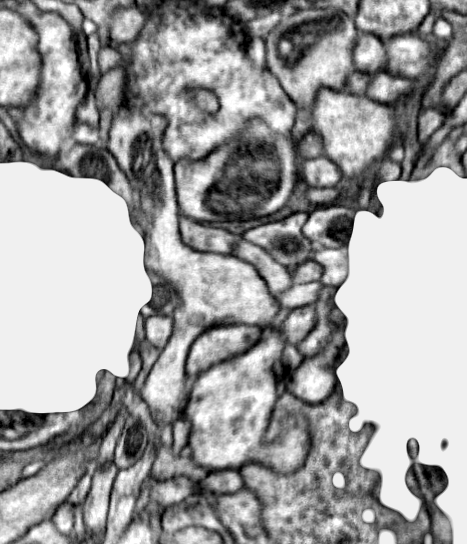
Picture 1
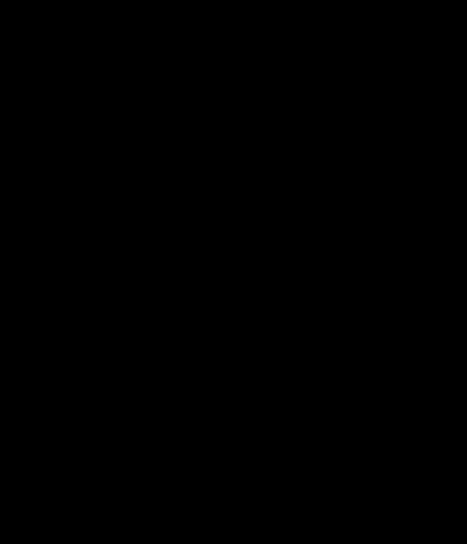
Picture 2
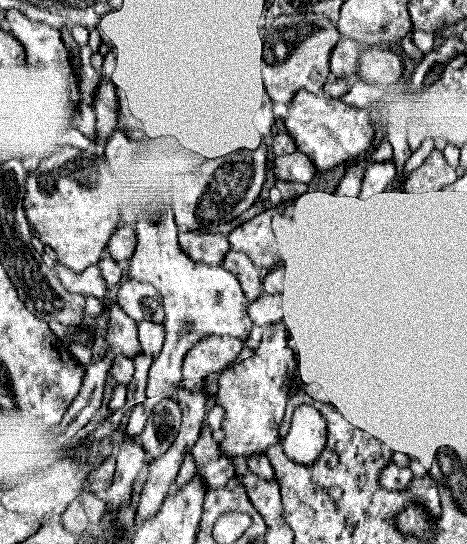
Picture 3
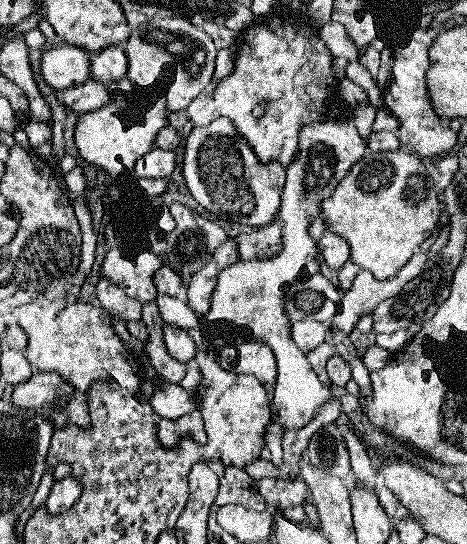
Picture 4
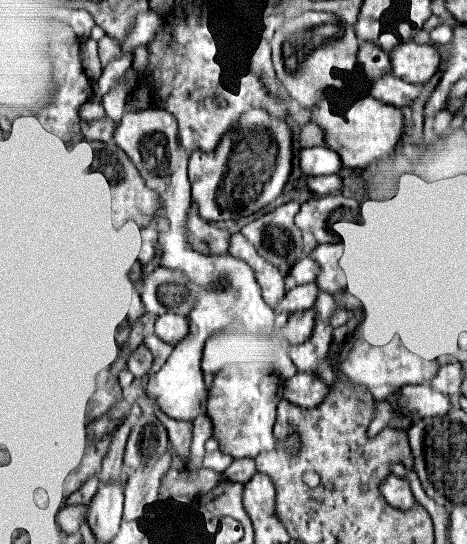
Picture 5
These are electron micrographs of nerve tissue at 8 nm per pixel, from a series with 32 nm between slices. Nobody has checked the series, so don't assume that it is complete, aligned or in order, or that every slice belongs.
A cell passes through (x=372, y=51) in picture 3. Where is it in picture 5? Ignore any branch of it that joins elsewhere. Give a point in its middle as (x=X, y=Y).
(x=416, y=64)

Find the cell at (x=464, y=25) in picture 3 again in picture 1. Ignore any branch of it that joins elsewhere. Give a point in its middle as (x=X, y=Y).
(x=456, y=20)

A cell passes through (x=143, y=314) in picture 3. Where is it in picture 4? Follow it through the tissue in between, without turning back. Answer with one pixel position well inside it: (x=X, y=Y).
(x=315, y=298)

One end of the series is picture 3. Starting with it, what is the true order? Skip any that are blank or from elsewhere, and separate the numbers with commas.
3, 1, 4, 5

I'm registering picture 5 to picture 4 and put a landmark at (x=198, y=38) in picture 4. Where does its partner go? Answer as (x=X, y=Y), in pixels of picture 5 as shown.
(x=289, y=29)

